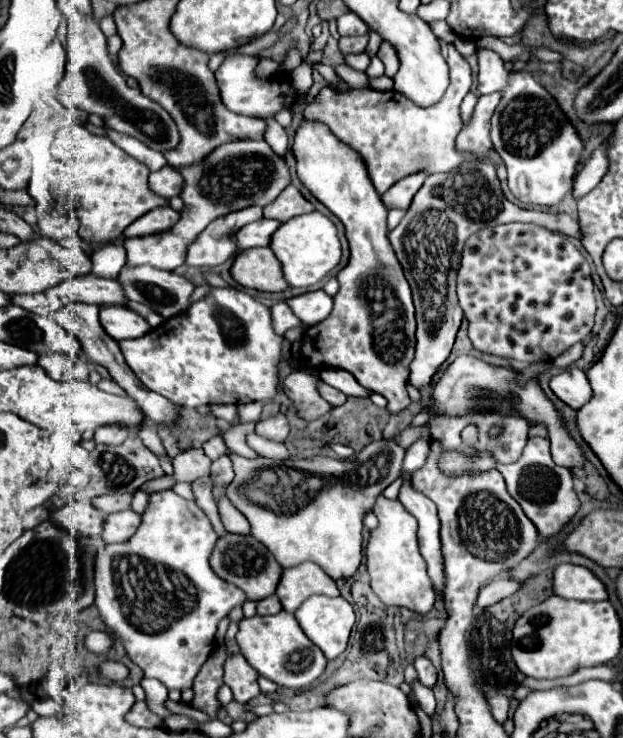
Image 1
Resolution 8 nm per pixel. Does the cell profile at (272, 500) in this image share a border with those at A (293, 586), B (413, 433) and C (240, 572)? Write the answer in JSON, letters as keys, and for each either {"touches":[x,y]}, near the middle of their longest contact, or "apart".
{"A":{"touches":[313,563]},"B":{"touches":[398,444]},"C":{"touches":[267,548]}}

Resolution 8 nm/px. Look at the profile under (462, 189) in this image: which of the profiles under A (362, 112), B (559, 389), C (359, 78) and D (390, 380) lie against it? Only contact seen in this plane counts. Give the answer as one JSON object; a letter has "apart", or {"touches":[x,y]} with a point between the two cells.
{"A":{"touches":[457,151]},"B":"apart","C":"apart","D":{"touches":[412,301]}}

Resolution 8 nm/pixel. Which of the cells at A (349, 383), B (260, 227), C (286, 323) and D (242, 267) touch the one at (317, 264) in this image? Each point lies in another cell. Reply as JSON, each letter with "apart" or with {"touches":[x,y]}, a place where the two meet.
{"A":"apart","B":{"touches":[273,234]},"C":"apart","D":{"touches":[280,266]}}

